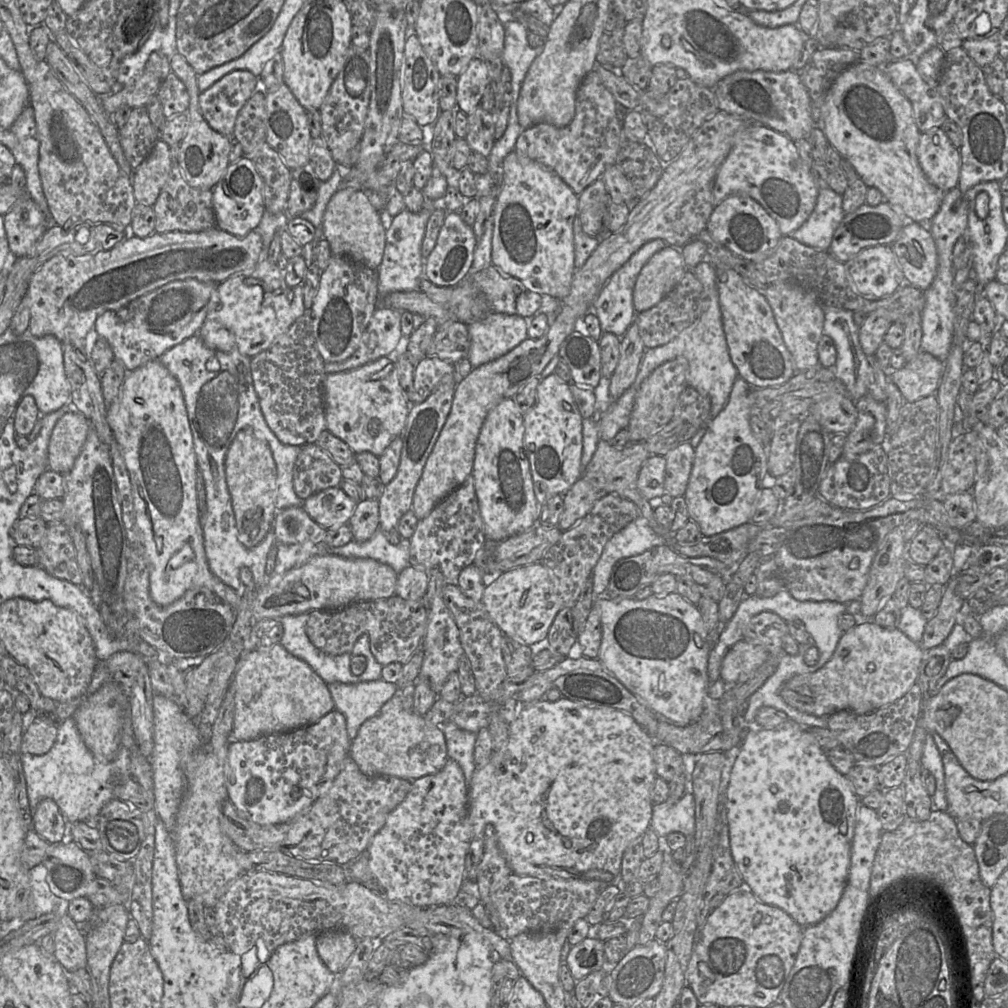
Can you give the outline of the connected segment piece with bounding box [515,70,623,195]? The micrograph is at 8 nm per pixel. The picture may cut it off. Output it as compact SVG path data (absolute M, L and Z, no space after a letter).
M597 71L589 72L576 92L575 116L564 127L539 123L522 130L517 138L517 157L527 157L553 170L579 195L599 179L606 168L615 164L619 151L622 123L616 115L616 101Z

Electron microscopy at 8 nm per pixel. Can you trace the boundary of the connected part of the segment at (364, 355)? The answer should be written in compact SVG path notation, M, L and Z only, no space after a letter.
M379 305L362 335L358 349L342 362L327 362L327 374L356 369L381 357L394 359L396 347L406 339L401 331L402 311Z

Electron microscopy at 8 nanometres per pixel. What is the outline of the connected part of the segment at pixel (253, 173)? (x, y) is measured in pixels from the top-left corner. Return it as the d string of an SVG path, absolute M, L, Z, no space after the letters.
M243 156L238 161L230 163L225 175L214 186L212 192L218 228L243 237L258 227L265 212L263 179L252 160Z

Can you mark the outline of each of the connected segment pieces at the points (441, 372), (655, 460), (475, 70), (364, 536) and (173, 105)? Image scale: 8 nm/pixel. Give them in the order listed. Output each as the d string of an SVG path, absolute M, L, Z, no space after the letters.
M425 357L414 370L414 390L411 393L411 404L424 402L436 389L443 376L454 374L455 363L438 357Z
M651 455L642 465L637 487L647 500L661 497L667 493L664 488L666 458L663 455Z
M480 58L472 59L457 77L457 106L466 115L472 114L480 106L489 80L487 67Z
M378 499L359 501L348 525L352 531L353 540L364 542L370 539L380 529Z
M171 71L158 90L166 119L188 110L190 96L185 84Z

